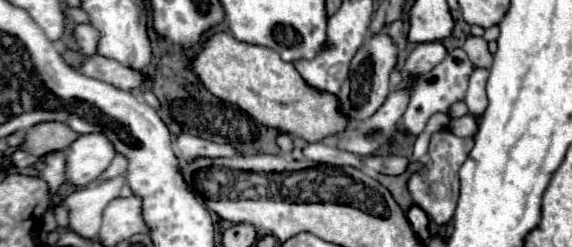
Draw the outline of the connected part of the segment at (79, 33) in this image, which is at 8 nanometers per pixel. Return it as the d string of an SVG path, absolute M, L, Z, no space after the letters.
M78 24L74 28L74 38L78 40L78 46L80 46L82 54L86 54L86 56L94 56L96 54L100 32L94 26L90 26L90 24Z

